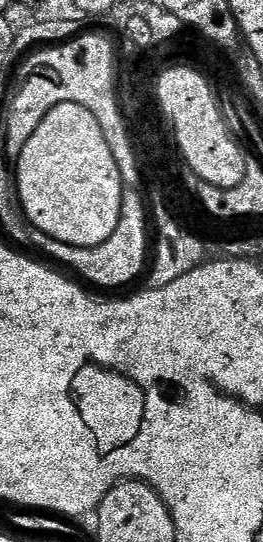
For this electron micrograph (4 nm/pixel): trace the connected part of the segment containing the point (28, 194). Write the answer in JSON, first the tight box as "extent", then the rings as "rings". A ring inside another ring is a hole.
{"extent":[17,104,125,248],"rings":[[[62,104],[53,110],[37,126],[33,138],[18,149],[19,180],[17,176],[17,200],[21,212],[29,221],[35,232],[43,232],[48,240],[68,244],[70,248],[92,248],[113,230],[121,218],[121,206],[125,191],[125,179],[119,172],[118,162],[114,160],[113,151],[106,142],[98,118],[80,104]]]}

